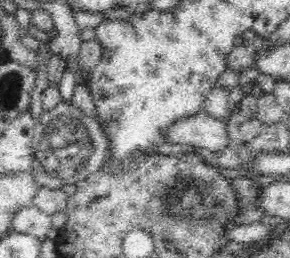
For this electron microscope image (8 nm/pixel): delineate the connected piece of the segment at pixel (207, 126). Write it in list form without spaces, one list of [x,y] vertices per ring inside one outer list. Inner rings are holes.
[[[199,111],[172,123],[166,141],[217,153],[228,144],[229,137],[224,119],[215,119],[205,111]]]

